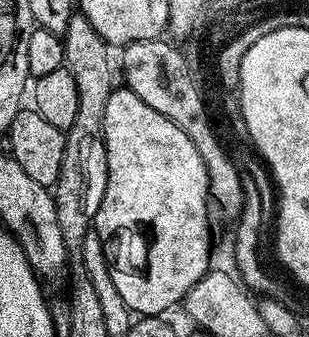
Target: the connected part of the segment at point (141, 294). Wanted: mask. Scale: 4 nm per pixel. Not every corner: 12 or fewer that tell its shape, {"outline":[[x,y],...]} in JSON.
{"outline":[[127,87],[106,103],[94,218],[136,315],[208,272],[207,169]]}

